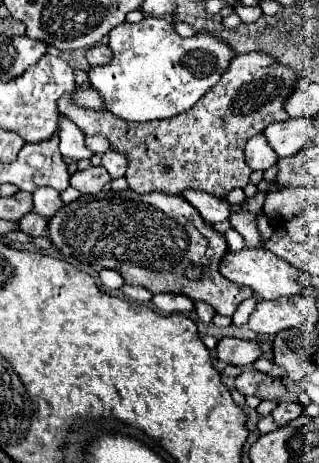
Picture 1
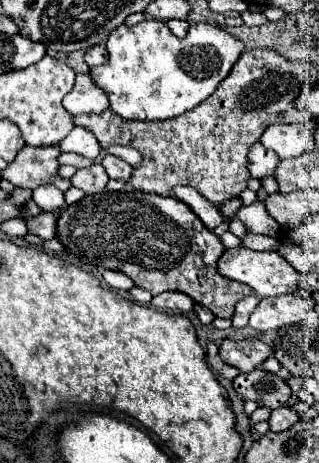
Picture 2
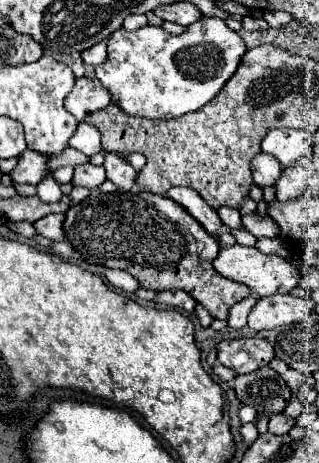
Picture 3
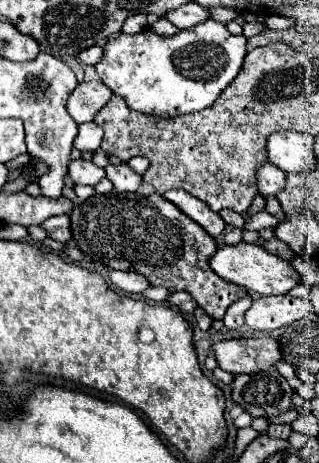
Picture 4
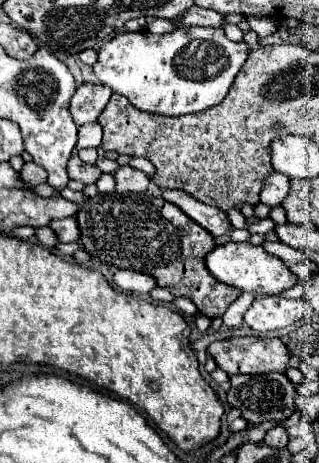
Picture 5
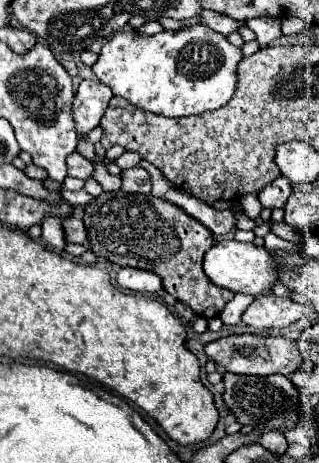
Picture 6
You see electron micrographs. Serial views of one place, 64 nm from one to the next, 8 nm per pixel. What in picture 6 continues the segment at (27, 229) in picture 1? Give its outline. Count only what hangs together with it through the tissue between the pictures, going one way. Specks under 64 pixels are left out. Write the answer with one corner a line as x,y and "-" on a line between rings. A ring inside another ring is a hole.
66,218
62,222
62,228
64,228
64,236
66,236
66,242
74,242
74,244
84,244
86,242
86,232
84,232
84,224
80,218

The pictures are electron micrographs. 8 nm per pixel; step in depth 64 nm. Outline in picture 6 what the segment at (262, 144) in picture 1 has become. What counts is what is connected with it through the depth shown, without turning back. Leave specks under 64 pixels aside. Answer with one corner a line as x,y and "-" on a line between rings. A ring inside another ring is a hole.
278,176
274,182
264,186
264,190
258,194
258,200
264,208
282,208
292,192
292,184
288,178

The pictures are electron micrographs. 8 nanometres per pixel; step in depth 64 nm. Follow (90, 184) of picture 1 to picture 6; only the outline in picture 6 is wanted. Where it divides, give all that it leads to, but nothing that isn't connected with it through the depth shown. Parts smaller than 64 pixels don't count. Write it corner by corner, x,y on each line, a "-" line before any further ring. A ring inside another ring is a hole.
72,152
72,156
68,156
68,176
72,178
80,178
80,180
88,180
92,178
94,172
94,164
84,160
78,152

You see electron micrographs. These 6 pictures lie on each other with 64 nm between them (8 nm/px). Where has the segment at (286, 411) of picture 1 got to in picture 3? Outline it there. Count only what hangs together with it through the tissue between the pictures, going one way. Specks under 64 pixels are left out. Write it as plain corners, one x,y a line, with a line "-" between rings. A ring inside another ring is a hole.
278,412
278,414
270,416
268,432
272,432
272,434
288,434
292,426
294,426
294,418
286,416
284,412

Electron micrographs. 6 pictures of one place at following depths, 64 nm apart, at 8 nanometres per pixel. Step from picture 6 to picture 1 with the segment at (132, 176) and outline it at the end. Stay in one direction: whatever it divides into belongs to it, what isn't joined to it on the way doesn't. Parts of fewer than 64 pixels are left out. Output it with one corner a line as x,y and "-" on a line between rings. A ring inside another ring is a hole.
108,150
108,152
102,156
102,166
108,170
110,178
116,180
116,178
120,178
120,176
126,174
126,166
128,166
128,162
126,162
124,156
120,156
118,152

